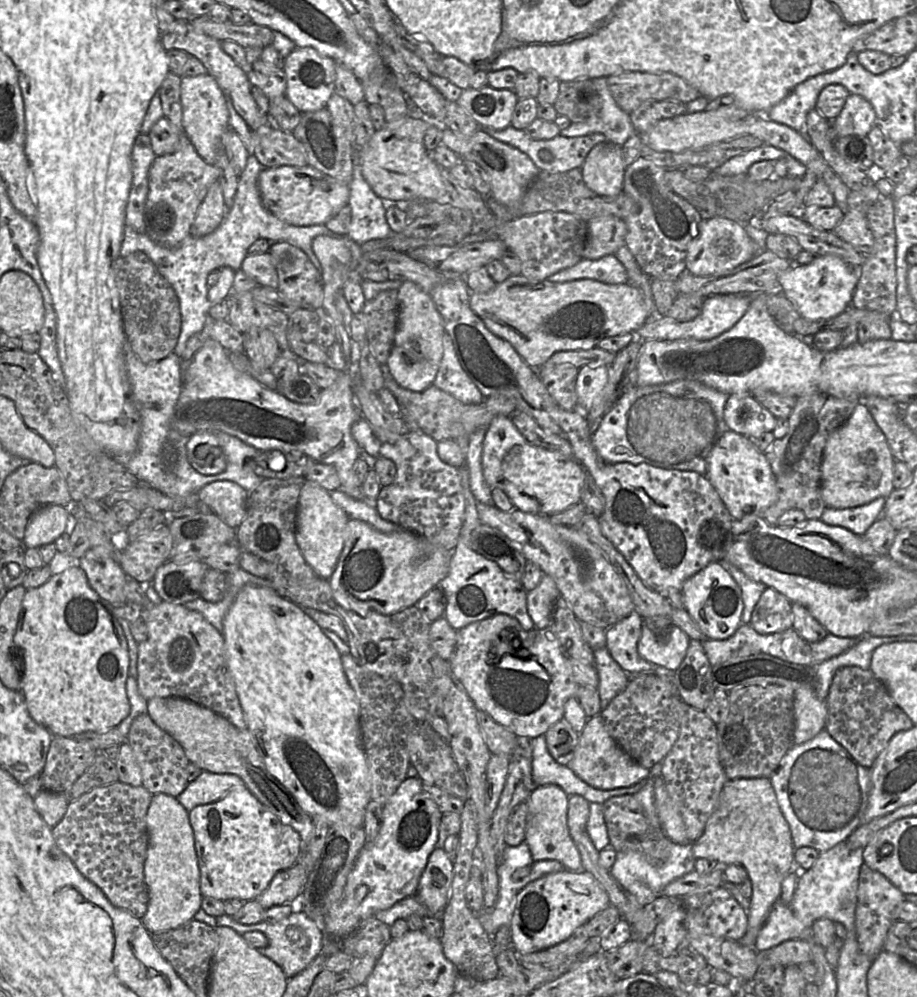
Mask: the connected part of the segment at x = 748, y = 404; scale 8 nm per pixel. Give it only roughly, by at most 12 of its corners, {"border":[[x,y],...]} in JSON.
{"border":[[752,394],[730,395],[729,430],[746,437],[772,432],[774,415]]}

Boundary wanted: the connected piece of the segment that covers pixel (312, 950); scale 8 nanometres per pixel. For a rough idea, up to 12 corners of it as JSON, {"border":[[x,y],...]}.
{"border":[[300,908],[275,923],[217,925],[265,934],[258,951],[288,979],[322,953],[323,932]]}

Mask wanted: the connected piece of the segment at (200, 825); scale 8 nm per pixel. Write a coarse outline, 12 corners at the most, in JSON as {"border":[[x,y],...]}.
{"border":[[247,786],[189,811],[202,896],[256,899],[299,833]]}

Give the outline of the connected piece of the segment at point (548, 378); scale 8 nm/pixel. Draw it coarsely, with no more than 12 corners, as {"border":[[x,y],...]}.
{"border":[[562,364],[541,376],[549,395],[566,411],[578,408],[579,369]]}

